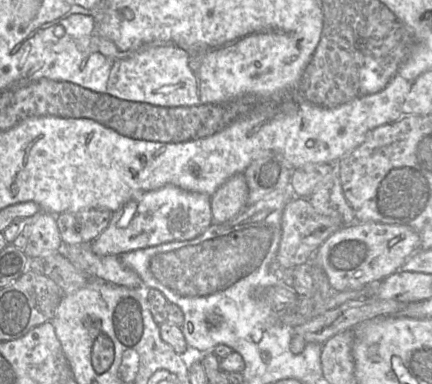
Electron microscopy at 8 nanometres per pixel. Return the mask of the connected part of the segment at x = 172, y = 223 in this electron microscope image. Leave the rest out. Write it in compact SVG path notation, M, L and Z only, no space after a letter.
M169 184L131 195L123 205L112 212L109 225L91 242L91 248L97 255L120 256L126 252L166 242L194 239L211 224L211 196Z

